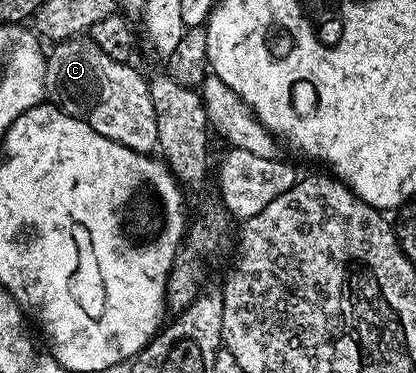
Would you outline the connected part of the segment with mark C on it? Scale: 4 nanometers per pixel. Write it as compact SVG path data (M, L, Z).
M90 39L61 41L53 44L51 49L47 54L44 80L44 91L51 104L72 117L83 118L90 127L94 127L94 131L98 131L98 135L122 143L134 151L151 154L157 148L158 119L154 119L154 103L148 90L149 78L143 77L135 69L135 64L118 63L118 59L110 59L110 55L106 55L106 51L102 51L102 47L98 47Z

